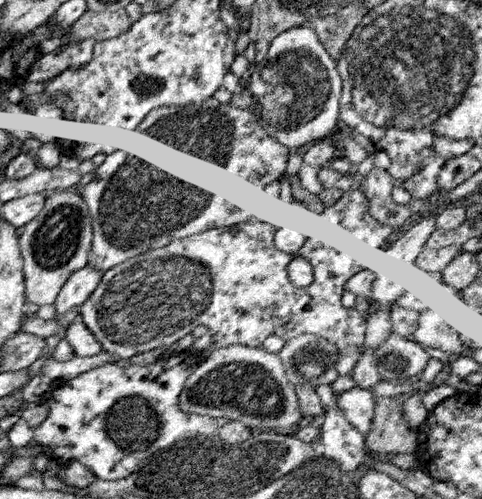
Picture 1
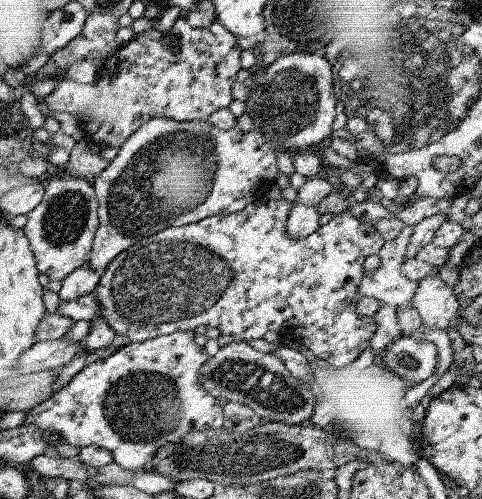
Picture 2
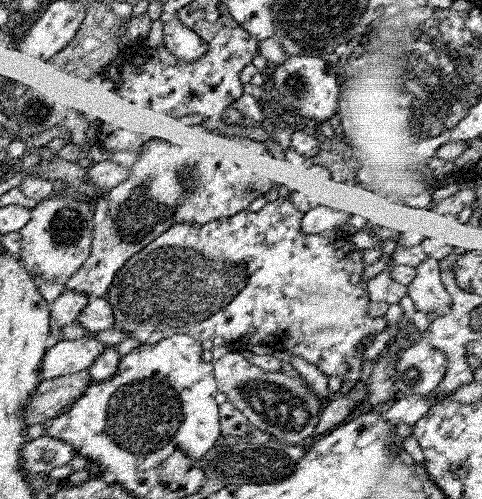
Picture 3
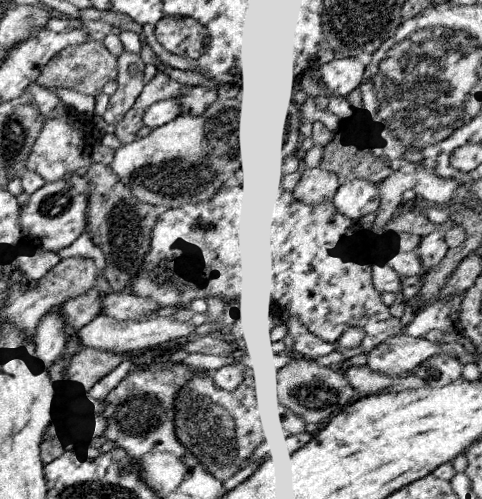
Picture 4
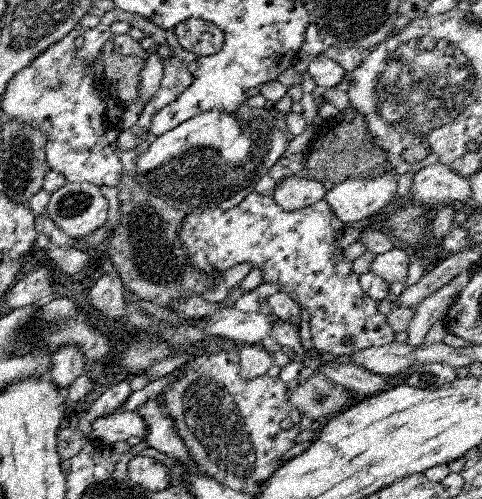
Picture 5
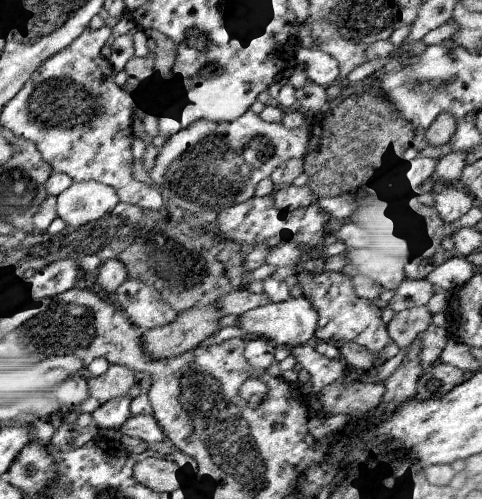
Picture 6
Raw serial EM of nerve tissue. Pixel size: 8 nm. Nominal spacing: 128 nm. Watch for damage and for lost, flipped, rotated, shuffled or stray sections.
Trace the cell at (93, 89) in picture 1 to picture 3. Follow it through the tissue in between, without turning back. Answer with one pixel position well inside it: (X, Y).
(162, 88)

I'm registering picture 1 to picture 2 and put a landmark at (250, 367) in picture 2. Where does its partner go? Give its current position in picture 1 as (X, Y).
(246, 377)

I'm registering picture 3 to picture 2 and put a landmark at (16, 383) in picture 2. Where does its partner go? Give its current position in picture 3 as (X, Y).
(10, 399)

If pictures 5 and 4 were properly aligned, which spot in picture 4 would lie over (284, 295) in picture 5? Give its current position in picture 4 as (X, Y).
(294, 295)

